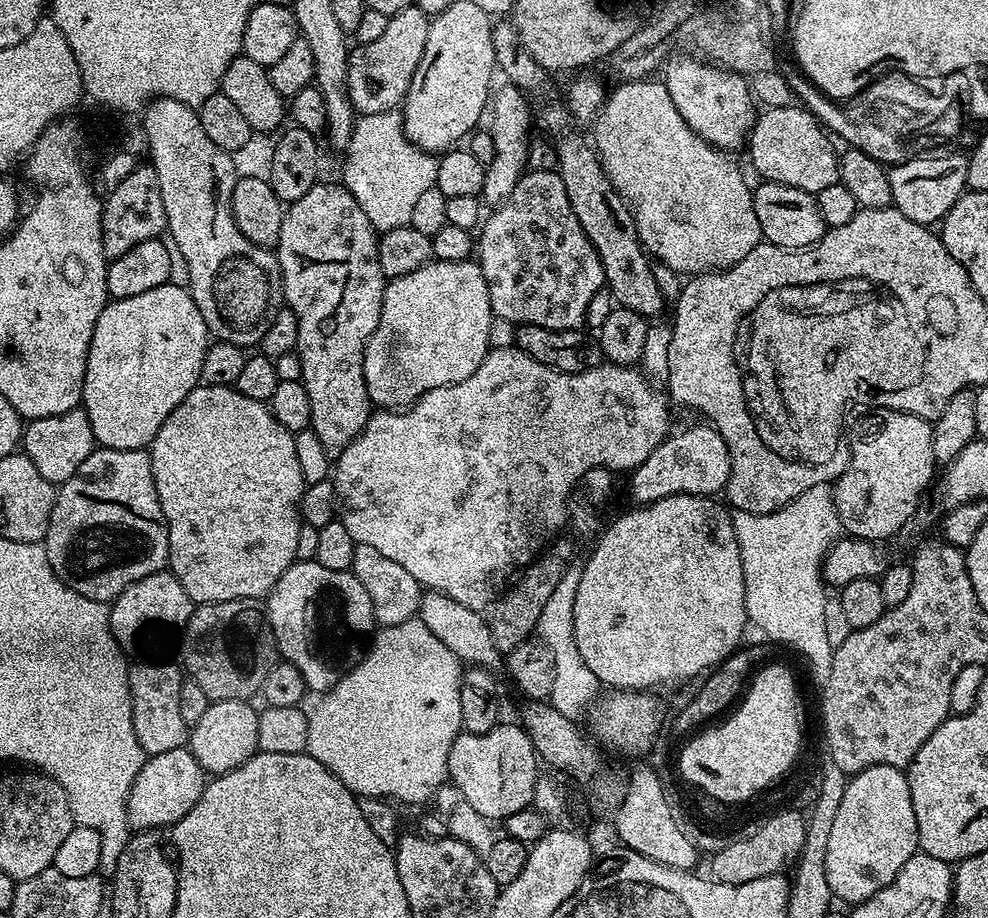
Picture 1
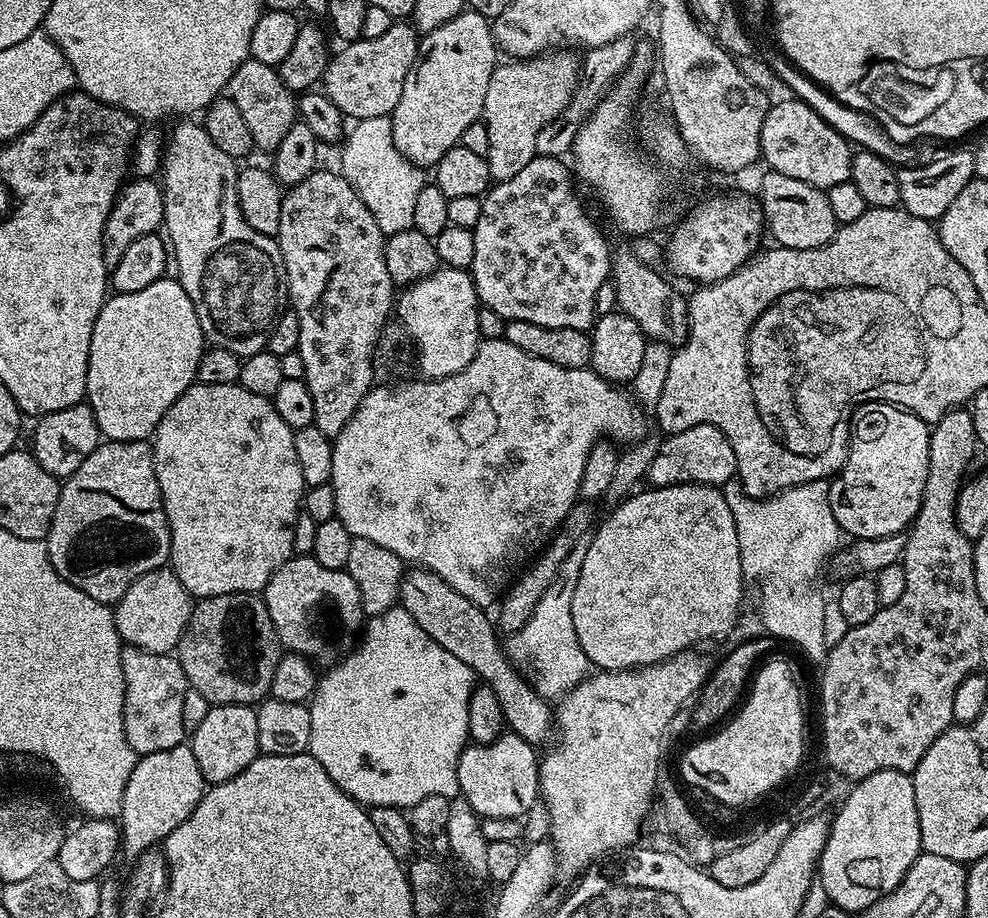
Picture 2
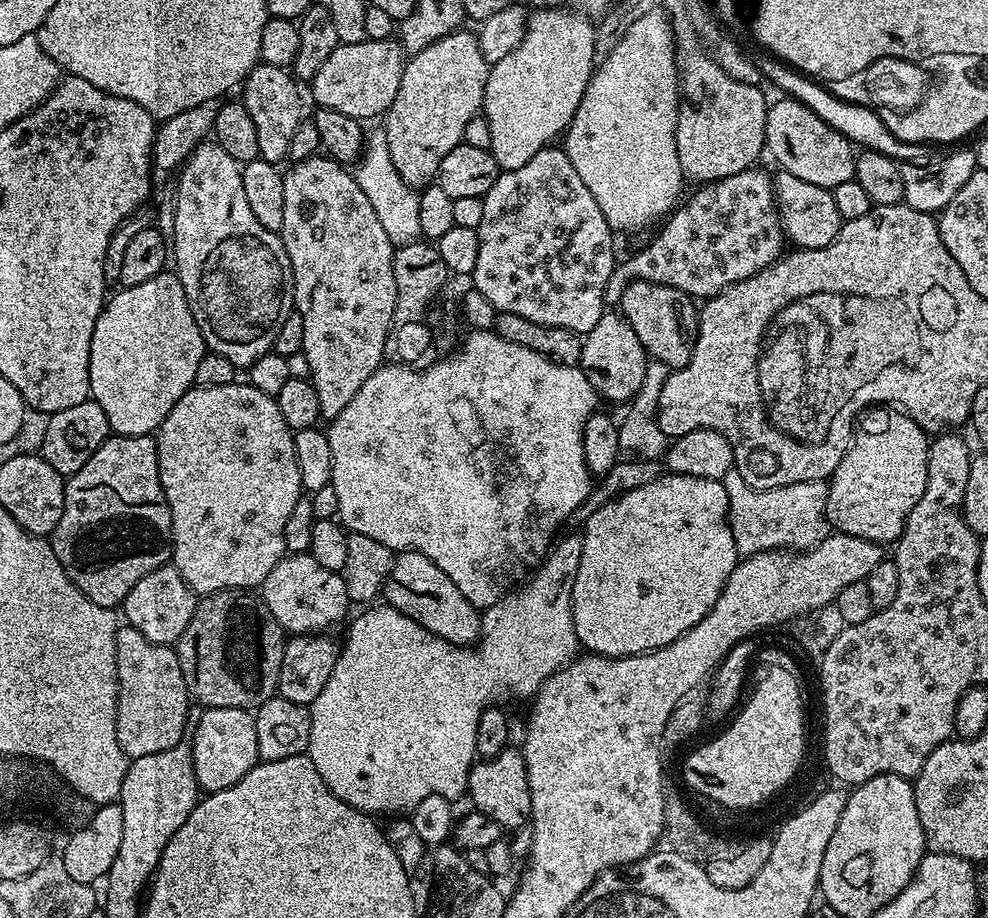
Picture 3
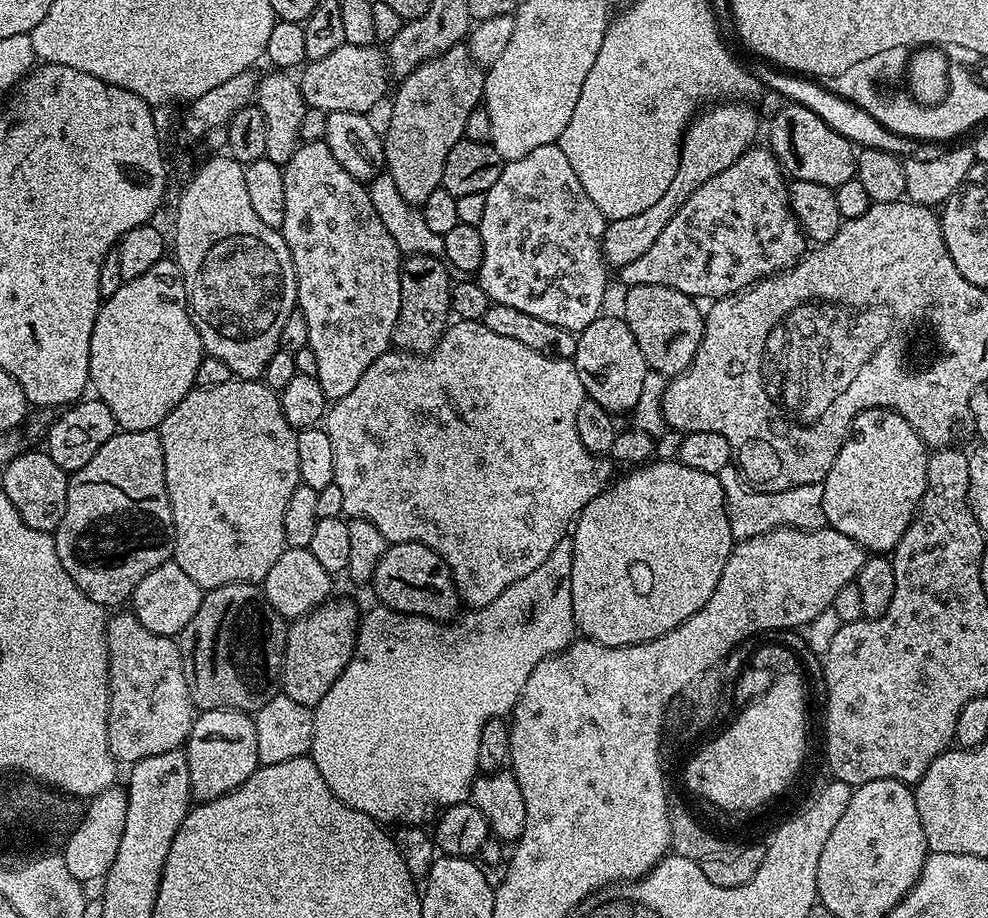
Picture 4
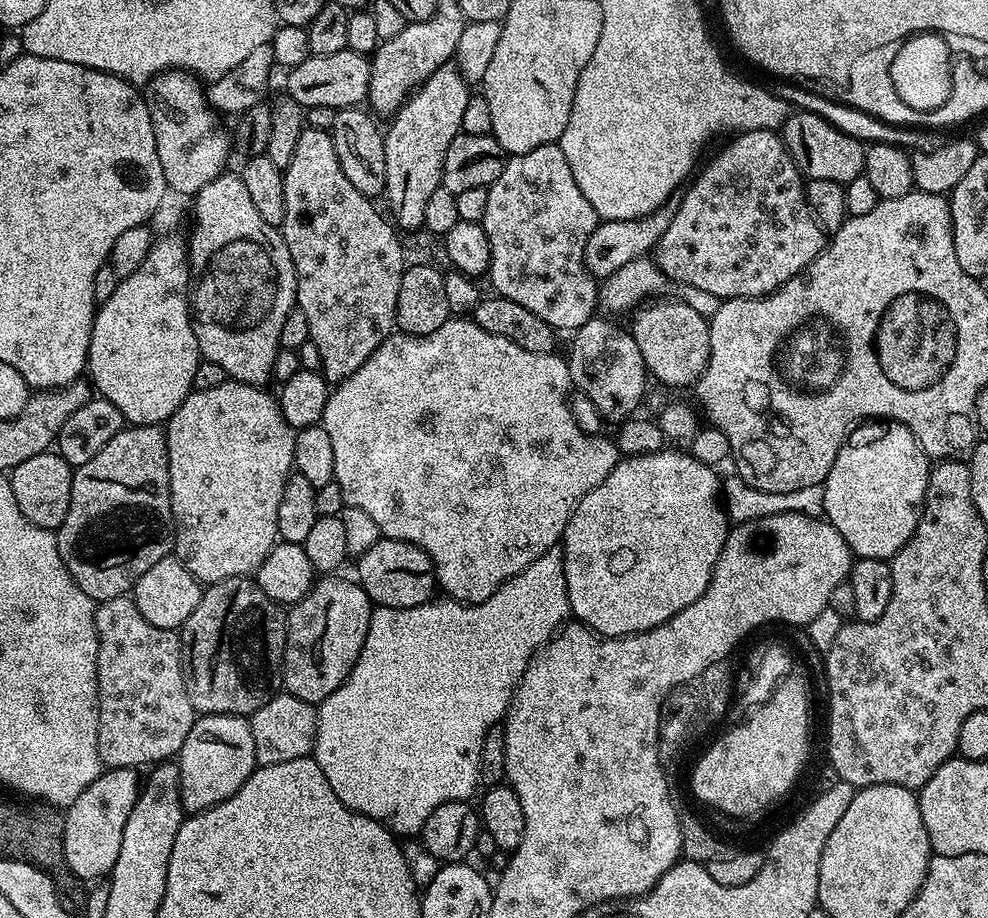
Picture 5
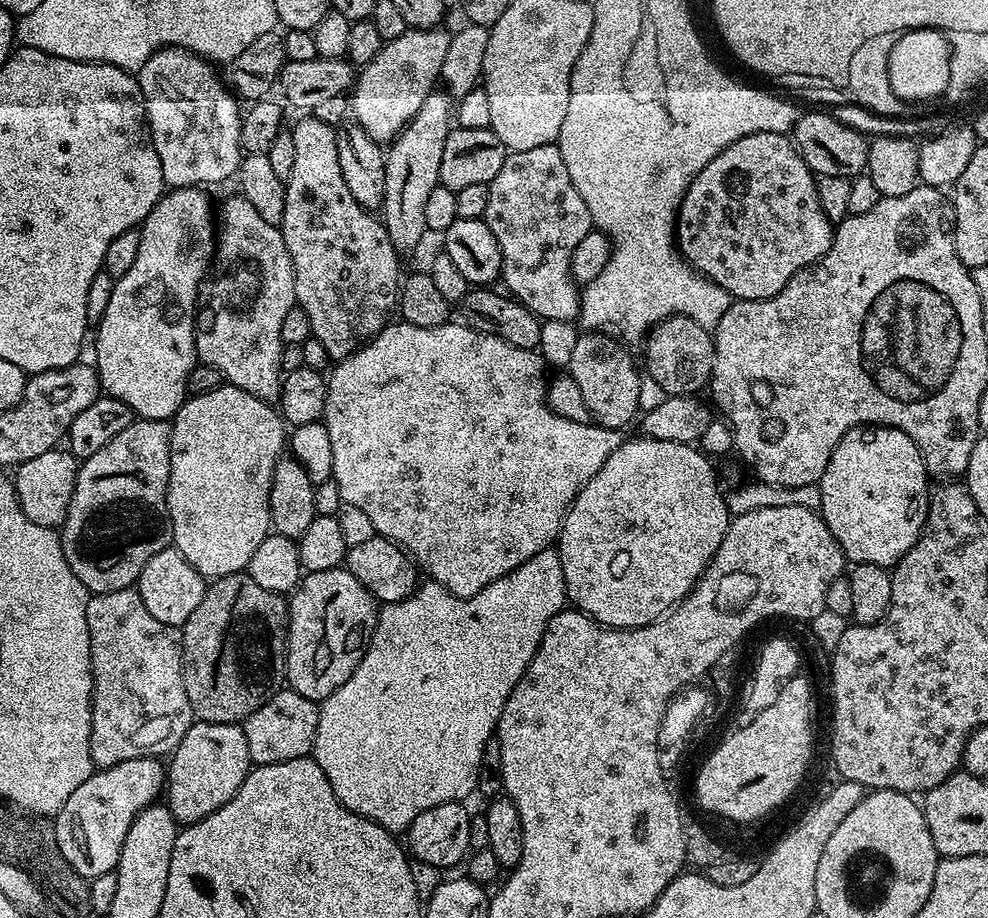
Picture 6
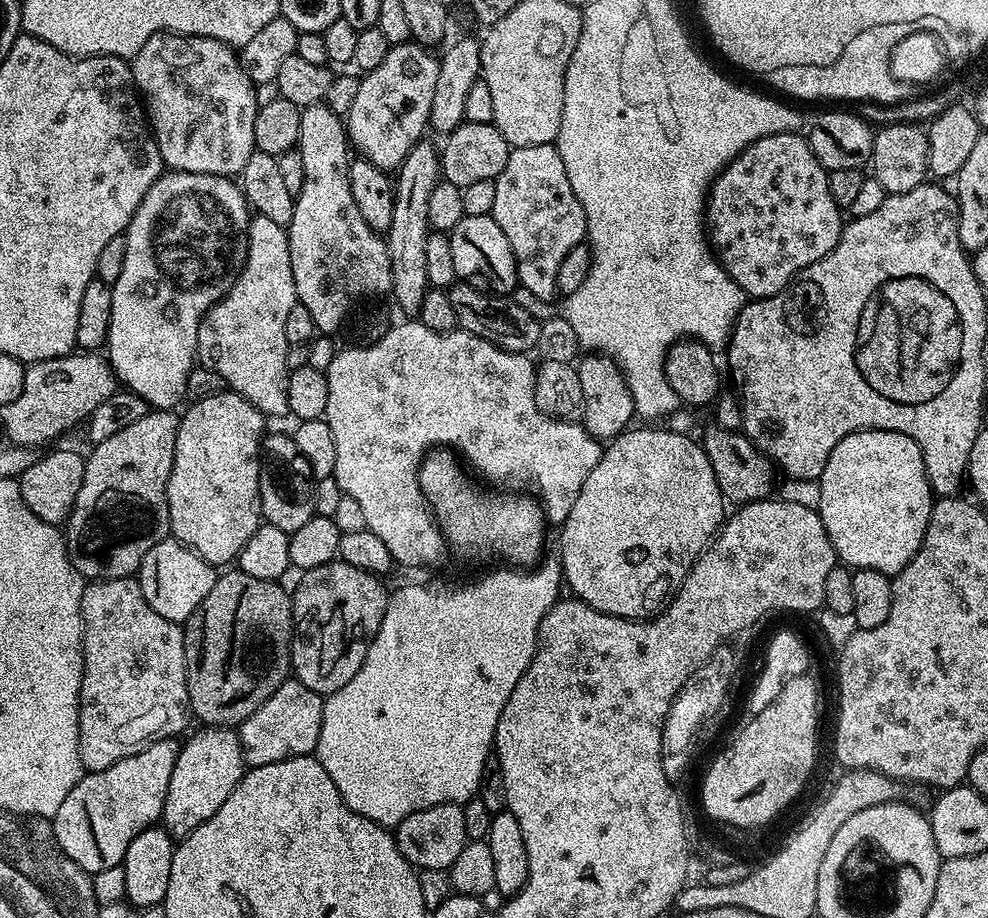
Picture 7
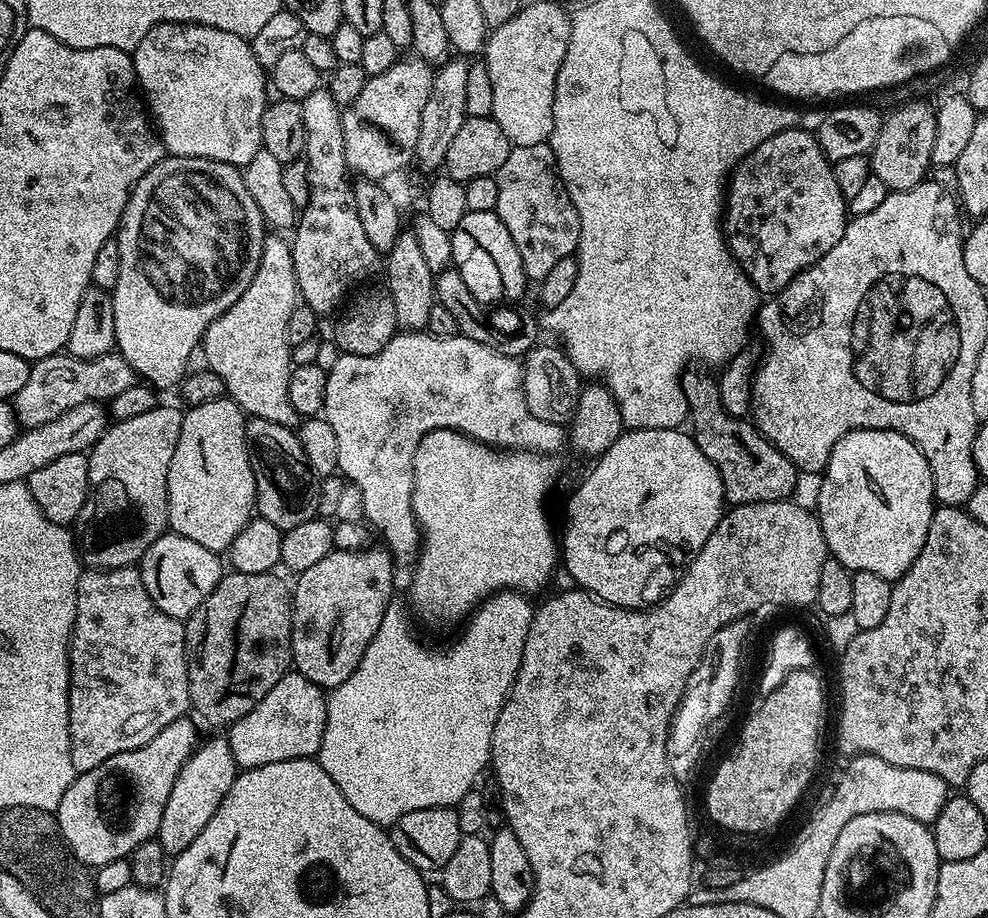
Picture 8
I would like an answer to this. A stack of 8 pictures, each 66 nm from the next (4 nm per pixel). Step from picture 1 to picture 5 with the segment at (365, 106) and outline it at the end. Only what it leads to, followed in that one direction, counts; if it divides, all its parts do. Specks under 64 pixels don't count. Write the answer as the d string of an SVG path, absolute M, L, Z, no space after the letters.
M348 47L338 54L311 55L306 58L306 62L298 62L298 66L287 69L286 92L305 110L314 106L330 106L337 110L355 108L367 101L371 73L369 57L362 52L352 52Z

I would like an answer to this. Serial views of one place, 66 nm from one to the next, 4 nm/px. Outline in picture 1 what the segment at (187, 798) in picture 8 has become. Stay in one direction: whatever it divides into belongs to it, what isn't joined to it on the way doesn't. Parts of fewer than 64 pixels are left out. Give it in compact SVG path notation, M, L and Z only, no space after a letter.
M218 700L209 703L206 714L198 718L196 724L190 728L190 749L194 758L199 762L205 773L221 776L246 762L258 751L258 718L260 712L252 709L253 705L247 700Z

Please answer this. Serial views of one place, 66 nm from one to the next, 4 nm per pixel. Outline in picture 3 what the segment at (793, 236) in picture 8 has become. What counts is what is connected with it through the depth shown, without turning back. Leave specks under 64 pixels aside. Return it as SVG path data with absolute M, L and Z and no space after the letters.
M753 166L738 174L730 174L730 178L714 180L710 184L697 187L697 192L663 221L665 224L661 226L660 233L653 238L649 248L634 253L629 260L621 259L612 269L604 291L605 305L619 305L623 291L632 280L661 283L662 286L674 287L691 298L717 296L722 289L750 278L755 272L762 271L780 259L785 251L786 237L780 224L780 215L776 212L772 181L773 177L767 176L760 166Z

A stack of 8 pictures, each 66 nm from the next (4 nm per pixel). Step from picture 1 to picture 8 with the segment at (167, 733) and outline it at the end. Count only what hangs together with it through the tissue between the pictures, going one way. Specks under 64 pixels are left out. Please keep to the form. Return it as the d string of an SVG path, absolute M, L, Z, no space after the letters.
M139 567L110 568L107 570L84 570L81 571L78 582L78 606L74 618L74 630L72 631L72 644L68 647L70 658L70 690L68 691L68 705L70 706L70 762L74 762L74 770L77 774L86 770L94 770L106 758L114 758L114 754L122 754L126 750L134 750L154 734L162 734L170 722L181 719L184 711L189 711L190 701L188 699L188 653L184 650L184 620L174 618L158 606L154 606L154 598L150 598L150 590L142 582L142 574Z

